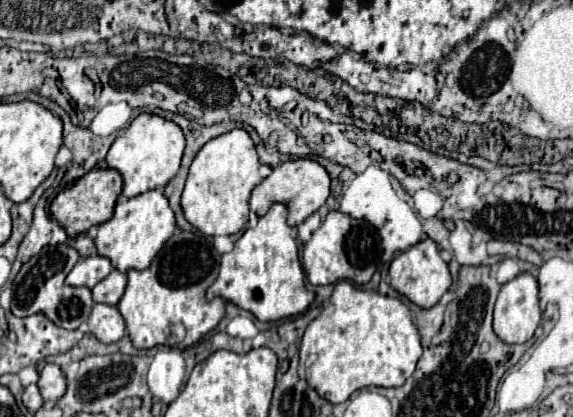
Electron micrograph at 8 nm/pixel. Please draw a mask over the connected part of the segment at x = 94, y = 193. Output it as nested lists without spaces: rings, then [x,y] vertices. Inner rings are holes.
[[[94,168],[88,174],[84,174],[82,178],[78,178],[74,184],[64,188],[54,198],[54,202],[50,204],[50,214],[66,230],[66,234],[70,238],[74,238],[74,236],[86,232],[90,226],[98,226],[98,224],[106,222],[108,218],[112,218],[114,204],[116,204],[116,198],[120,196],[120,192],[122,192],[122,176],[118,170]]]

